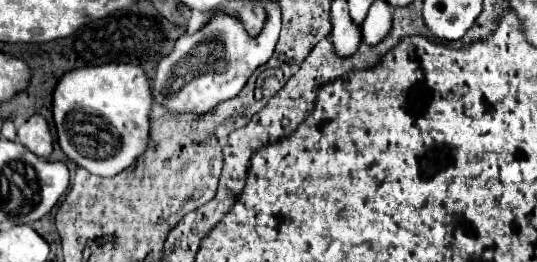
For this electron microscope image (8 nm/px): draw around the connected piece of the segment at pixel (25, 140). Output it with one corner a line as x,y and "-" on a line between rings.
34,114
30,116
20,128
18,128
18,136
20,142
34,152
40,158
48,158
52,154
52,146
54,146
54,136
52,136
52,128
50,124
40,116

